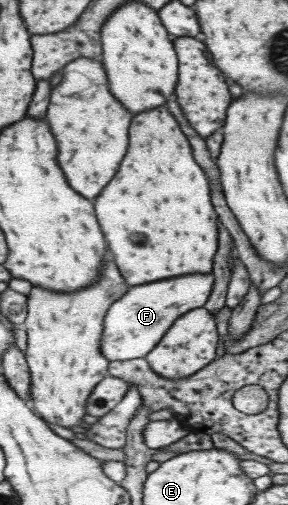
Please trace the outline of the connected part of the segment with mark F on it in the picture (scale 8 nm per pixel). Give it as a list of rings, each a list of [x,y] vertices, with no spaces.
[[[210,273],[181,275],[132,287],[122,299],[114,300],[106,311],[99,343],[101,354],[108,362],[144,358],[177,317],[206,303],[212,286],[213,275]]]

